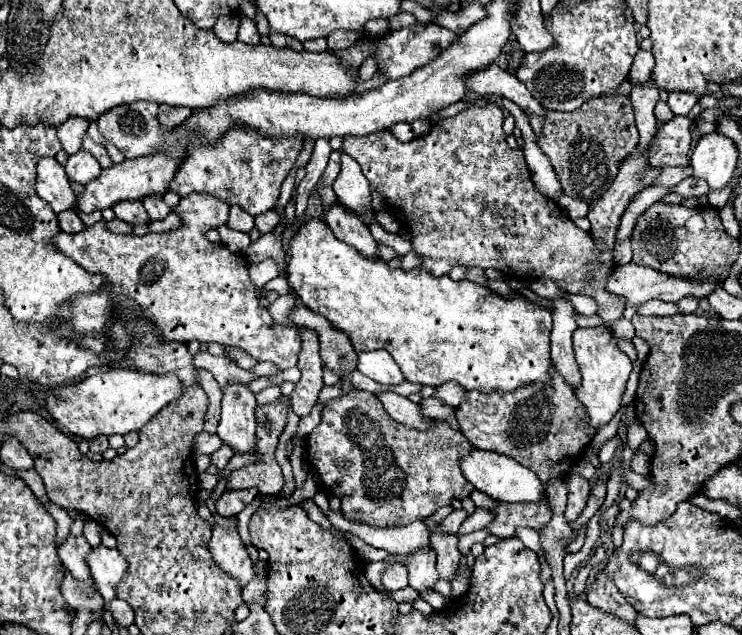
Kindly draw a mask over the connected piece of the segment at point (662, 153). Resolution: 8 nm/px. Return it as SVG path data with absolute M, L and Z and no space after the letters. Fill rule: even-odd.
M674 117L668 121L656 135L656 151L650 155L650 165L656 169L662 167L688 167L688 149L692 143L690 127L692 119Z

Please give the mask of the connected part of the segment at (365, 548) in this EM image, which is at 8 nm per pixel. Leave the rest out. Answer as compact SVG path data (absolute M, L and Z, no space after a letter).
M346 533L346 537L352 541L352 545L356 547L356 551L358 551L358 555L364 559L364 561L384 561L386 557L396 557L396 553L388 553L388 551L384 551L384 549L376 549L376 547L372 547L372 545L368 545L368 543L364 543L362 539L358 539L358 537L352 537L352 535L348 535Z

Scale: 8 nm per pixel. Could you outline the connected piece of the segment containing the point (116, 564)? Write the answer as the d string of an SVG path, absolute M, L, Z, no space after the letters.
M100 545L88 555L88 567L104 601L116 599L116 587L128 573L128 561L120 555L120 551Z

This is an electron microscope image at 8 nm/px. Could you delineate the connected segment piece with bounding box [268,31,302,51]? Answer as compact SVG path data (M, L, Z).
M270 31L270 43L274 47L290 47L290 49L296 49L296 51L302 51L302 43L296 41L296 39L290 39L288 35L284 33L276 33L276 31Z

